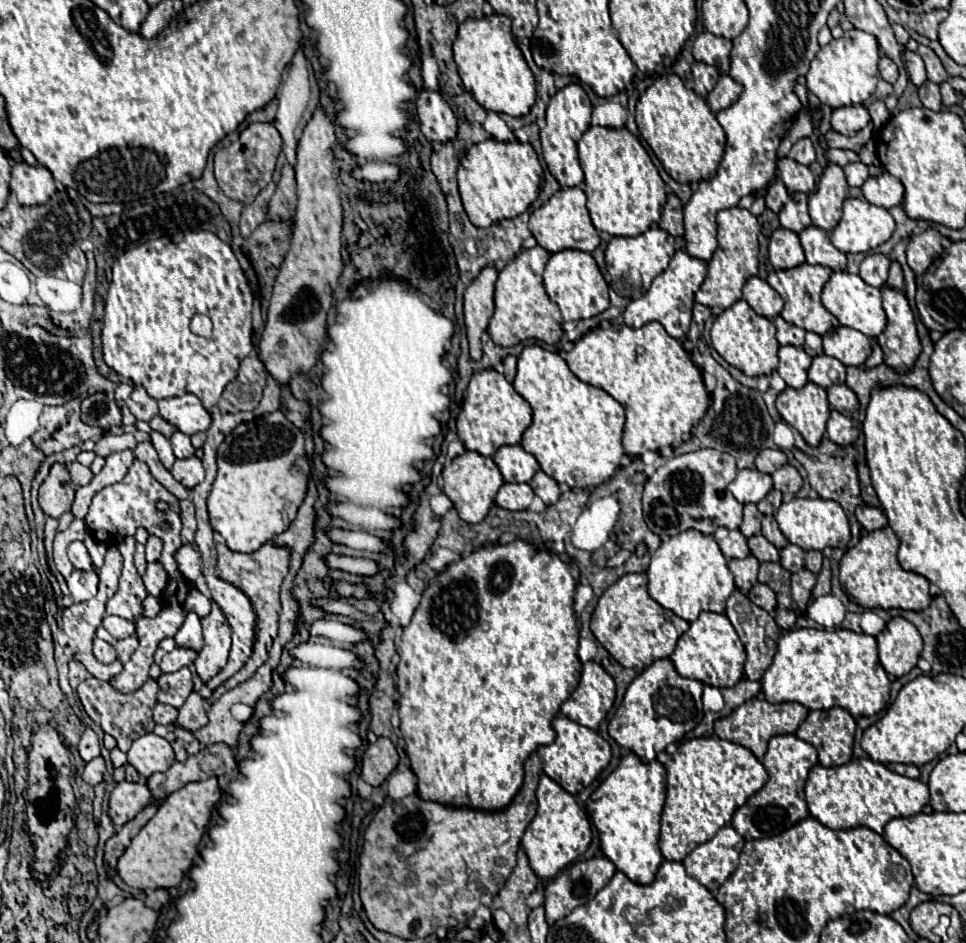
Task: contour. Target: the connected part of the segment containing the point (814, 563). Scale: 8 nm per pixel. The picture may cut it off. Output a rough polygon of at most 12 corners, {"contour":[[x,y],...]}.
{"contour":[[807,551],[805,567],[817,575],[821,571],[821,551]]}

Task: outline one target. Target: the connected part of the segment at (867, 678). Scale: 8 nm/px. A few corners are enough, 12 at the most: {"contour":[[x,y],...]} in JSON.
{"contour":[[791,629],[761,677],[769,703],[889,703],[877,641],[847,629]]}

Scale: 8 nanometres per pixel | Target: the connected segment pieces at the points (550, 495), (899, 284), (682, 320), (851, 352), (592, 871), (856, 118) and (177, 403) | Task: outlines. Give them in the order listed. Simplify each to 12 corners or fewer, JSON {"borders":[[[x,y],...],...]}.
{"borders":[[[537,471],[529,485],[545,505],[559,499],[559,485],[553,477]],[[897,261],[889,267],[887,285],[903,289],[903,269]],[[685,241],[669,267],[623,313],[629,327],[659,321],[689,331],[695,291],[707,275]],[[841,325],[823,335],[823,351],[847,367],[871,355],[861,331]],[[607,857],[577,861],[545,885],[549,925],[615,875]],[[863,105],[839,107],[831,125],[843,135],[855,135],[871,121]],[[185,393],[161,399],[159,415],[193,435],[211,425],[201,401]]]}

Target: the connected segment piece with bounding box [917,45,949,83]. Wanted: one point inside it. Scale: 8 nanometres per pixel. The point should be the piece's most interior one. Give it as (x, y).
(936, 72)

